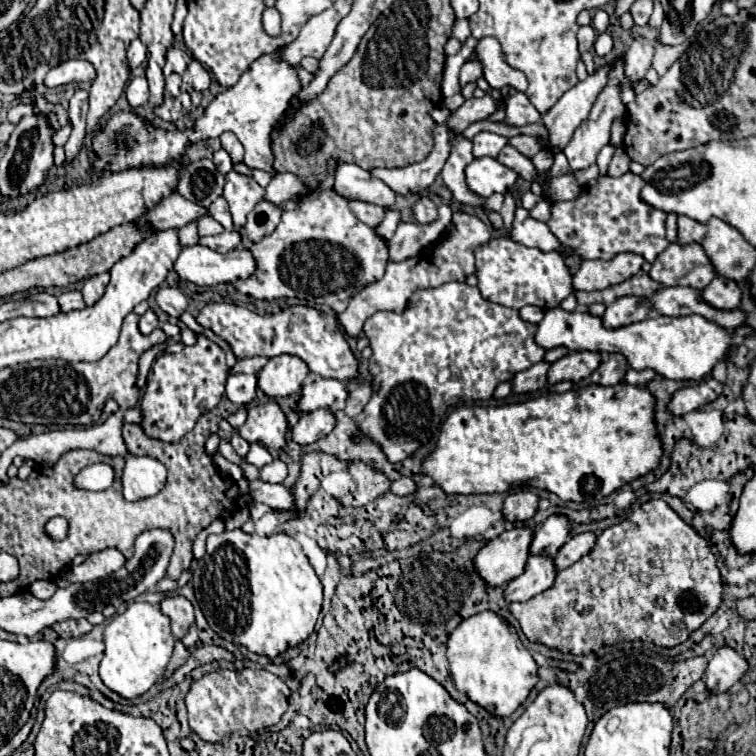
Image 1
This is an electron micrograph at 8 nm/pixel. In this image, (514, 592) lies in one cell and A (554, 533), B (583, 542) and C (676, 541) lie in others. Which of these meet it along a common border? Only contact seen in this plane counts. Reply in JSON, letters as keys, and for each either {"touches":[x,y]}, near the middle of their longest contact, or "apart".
{"A":{"touches":[542,554]},"B":{"touches":[554,565]},"C":{"touches":[537,593]}}

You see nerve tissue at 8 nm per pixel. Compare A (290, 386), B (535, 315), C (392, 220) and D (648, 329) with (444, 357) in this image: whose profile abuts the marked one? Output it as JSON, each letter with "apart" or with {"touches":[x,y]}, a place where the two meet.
{"A":"apart","B":{"touches":[524,320]},"C":"apart","D":{"touches":[535,340]}}

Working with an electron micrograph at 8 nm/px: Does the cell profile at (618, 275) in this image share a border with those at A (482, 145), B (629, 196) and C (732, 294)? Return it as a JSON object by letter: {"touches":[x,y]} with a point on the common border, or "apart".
{"A":"apart","B":{"touches":[616,255]},"C":"apart"}

